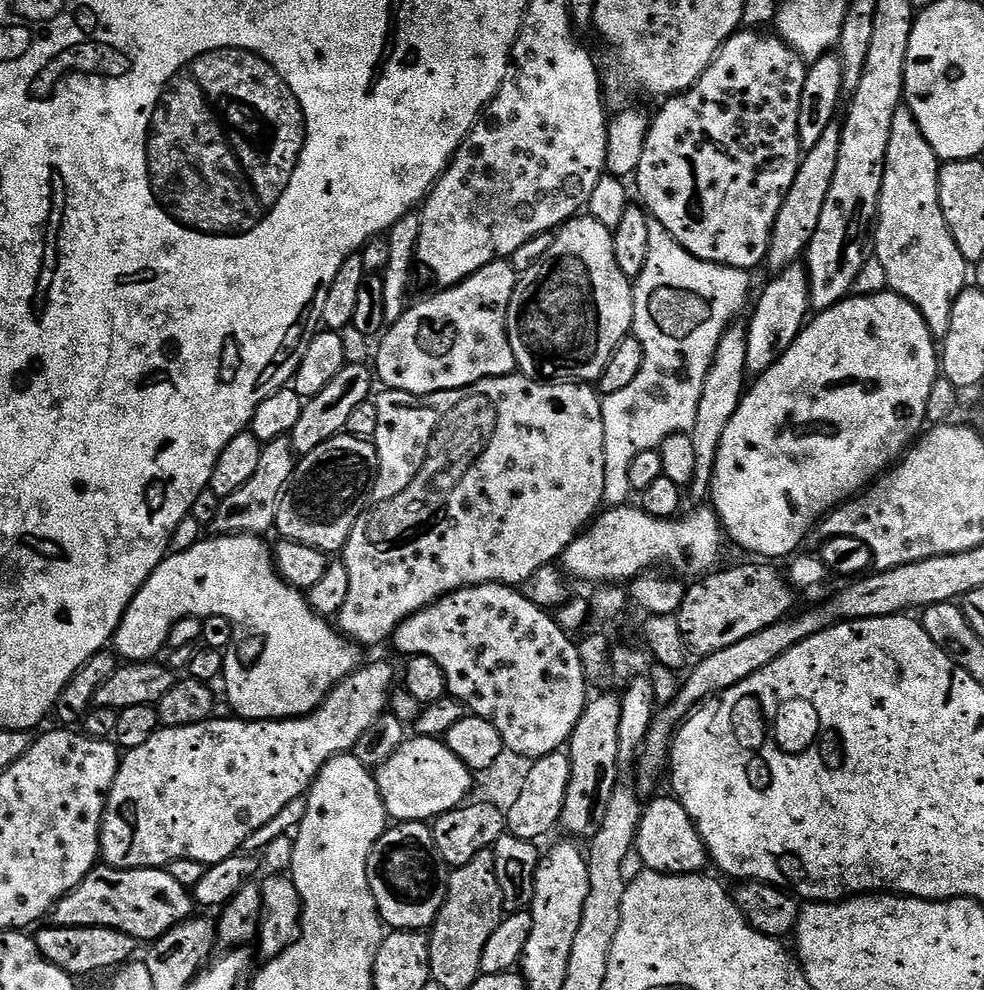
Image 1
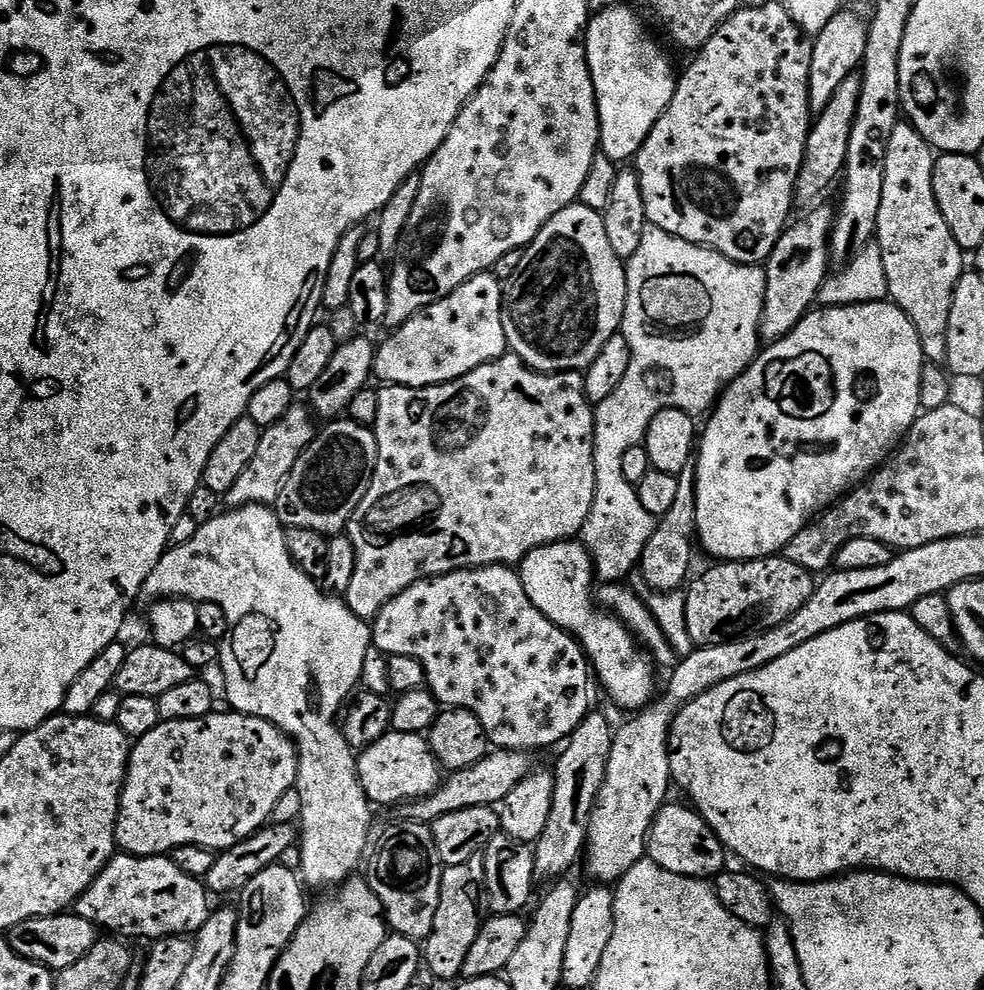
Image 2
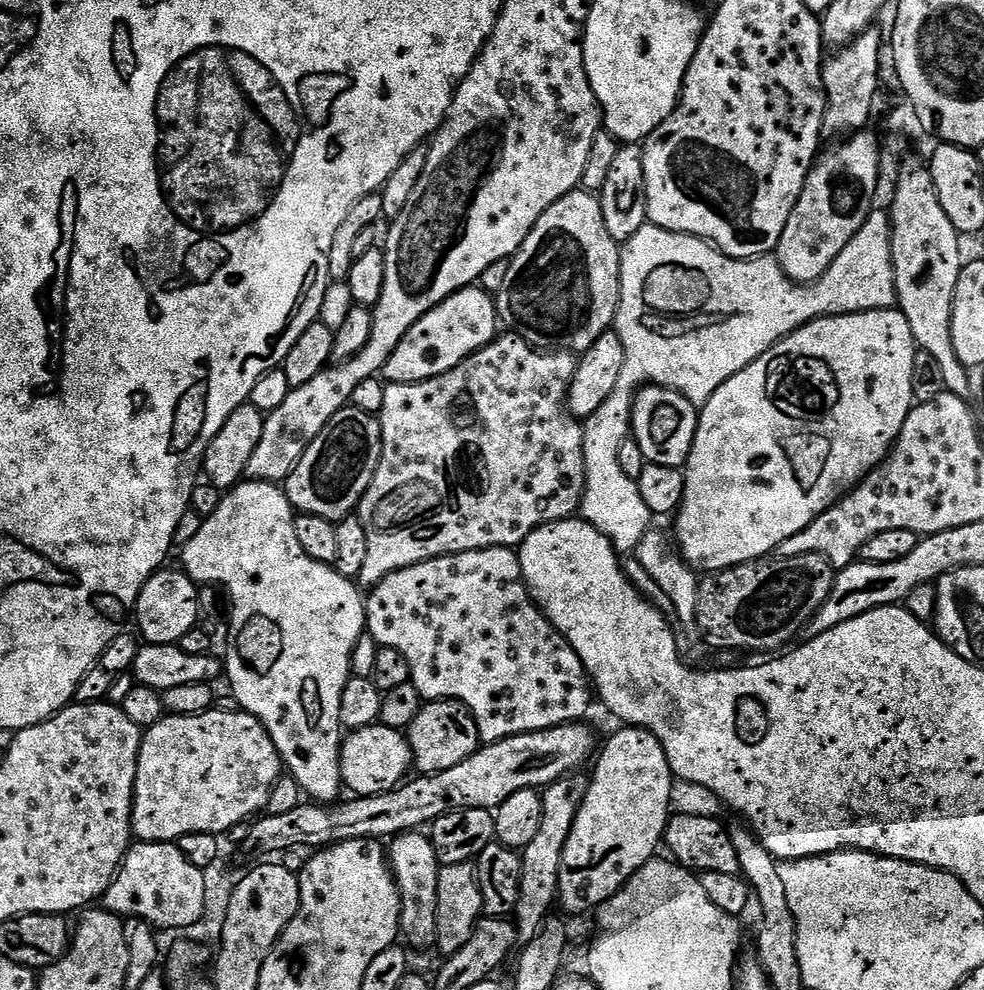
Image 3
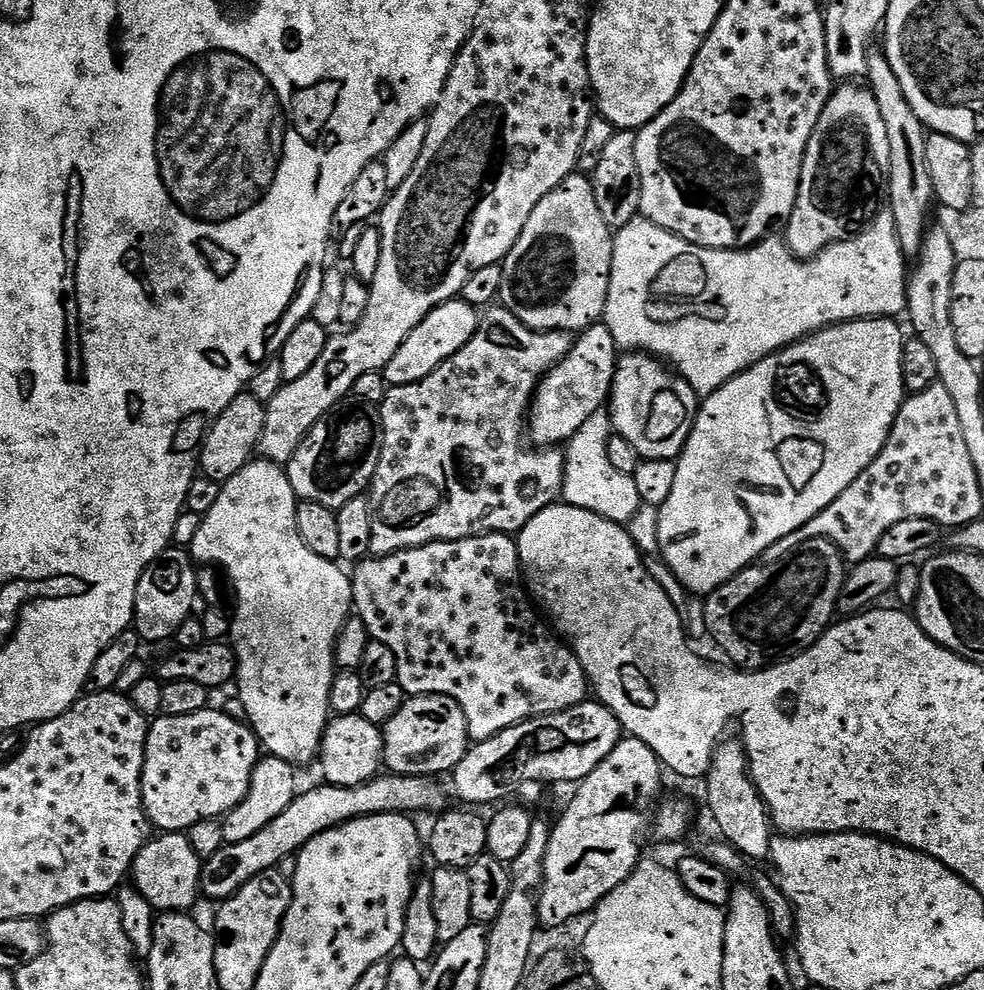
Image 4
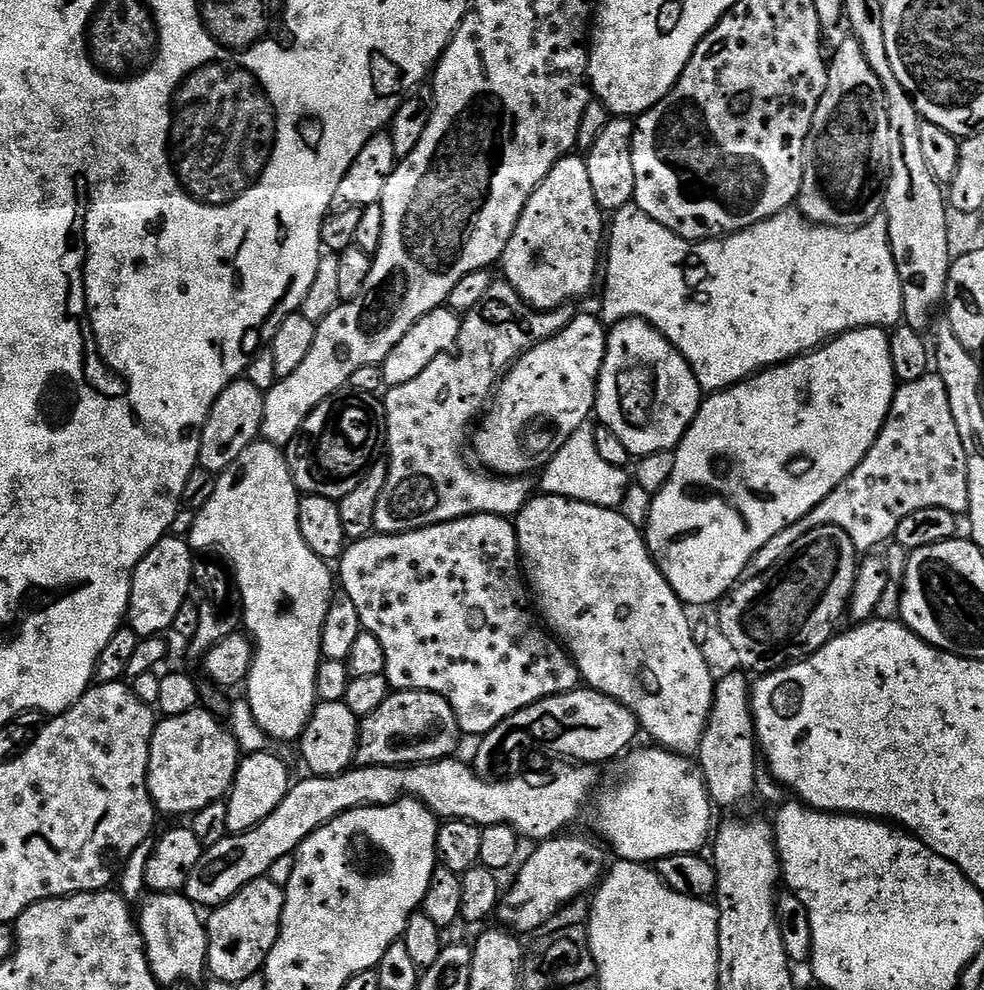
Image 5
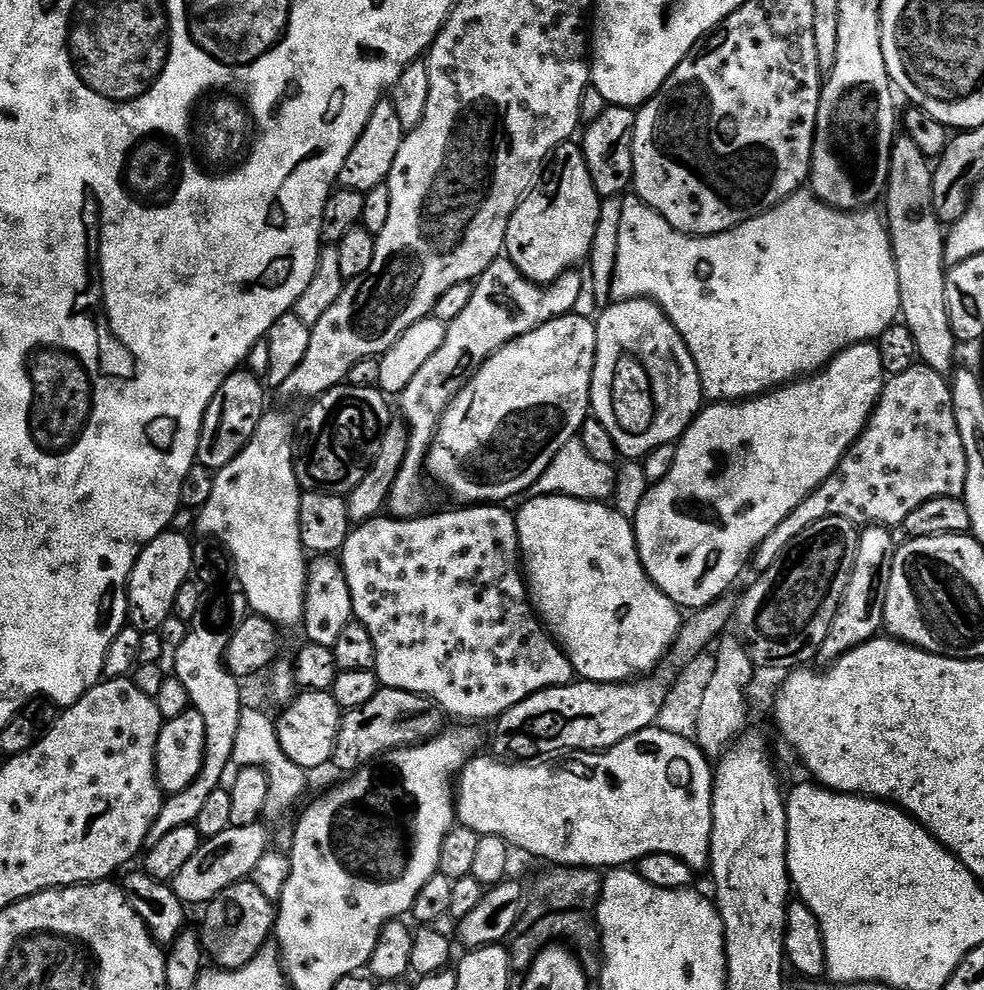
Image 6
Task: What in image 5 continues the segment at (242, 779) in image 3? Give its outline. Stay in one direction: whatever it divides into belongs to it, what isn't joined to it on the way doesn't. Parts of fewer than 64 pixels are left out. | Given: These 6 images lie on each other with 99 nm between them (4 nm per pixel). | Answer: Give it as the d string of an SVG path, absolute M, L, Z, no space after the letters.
M201 706L186 714L166 716L157 723L148 763L148 789L157 813L191 818L198 810L224 800L232 789L242 753L221 717L219 720L206 708Z

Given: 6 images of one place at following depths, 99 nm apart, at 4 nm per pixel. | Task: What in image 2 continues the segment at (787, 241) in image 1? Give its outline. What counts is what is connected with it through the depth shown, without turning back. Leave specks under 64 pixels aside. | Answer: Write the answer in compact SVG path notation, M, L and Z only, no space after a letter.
M854 74L850 78L846 78L846 82L842 82L842 86L838 86L838 91L835 92L834 98L830 98L830 103L826 106L826 110L822 110L815 117L812 125L812 133L808 135L808 146L804 155L804 165L796 183L795 203L797 205L815 205L819 201L816 199L835 180L837 183L841 179L844 164L848 161L850 138L854 130L856 115L858 114L862 88L861 77L859 75Z

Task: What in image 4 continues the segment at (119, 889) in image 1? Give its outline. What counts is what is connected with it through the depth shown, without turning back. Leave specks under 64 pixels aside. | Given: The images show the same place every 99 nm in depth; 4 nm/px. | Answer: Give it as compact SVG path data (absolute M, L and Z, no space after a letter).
M166 832L149 839L148 843L140 849L140 853L136 855L136 861L132 863L130 873L131 883L136 891L142 894L142 898L146 898L146 902L150 902L150 906L157 913L165 912L188 912L196 904L196 899L201 899L200 891L200 869L202 861L198 854L194 854L194 846L190 846L187 835L182 832Z

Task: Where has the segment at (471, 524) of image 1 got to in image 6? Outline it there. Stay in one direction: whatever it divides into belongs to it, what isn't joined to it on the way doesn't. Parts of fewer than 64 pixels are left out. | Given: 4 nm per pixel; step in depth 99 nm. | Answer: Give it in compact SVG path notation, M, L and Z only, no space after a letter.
M507 258L494 261L481 276L474 281L474 294L470 303L454 322L446 325L446 338L440 349L433 354L414 374L410 386L402 390L398 397L399 415L408 427L408 449L406 462L394 478L394 486L388 495L387 511L398 520L413 520L427 516L433 511L432 503L436 500L437 485L428 474L428 451L436 437L440 419L446 414L450 402L472 379L473 374L484 365L502 346L538 330L554 318L575 313L580 295L585 295L586 280L579 276L579 271L564 272L553 284L535 284L530 282Z

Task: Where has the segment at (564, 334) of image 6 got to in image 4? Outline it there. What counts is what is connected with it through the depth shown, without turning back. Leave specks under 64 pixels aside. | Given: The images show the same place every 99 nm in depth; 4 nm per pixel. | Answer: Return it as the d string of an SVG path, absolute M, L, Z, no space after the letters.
M602 322L579 333L570 354L545 374L532 397L532 407L526 417L526 432L531 443L536 446L563 445L576 433L578 426L590 418L590 414L601 411L612 395L617 359L614 334L610 334Z

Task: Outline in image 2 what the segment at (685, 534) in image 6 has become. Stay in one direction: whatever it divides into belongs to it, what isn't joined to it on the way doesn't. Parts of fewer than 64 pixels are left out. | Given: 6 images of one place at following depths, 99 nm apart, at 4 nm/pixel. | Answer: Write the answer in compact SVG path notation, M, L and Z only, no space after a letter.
M891 302L820 306L809 311L807 316L803 316L798 326L790 330L790 334L786 334L781 340L771 341L752 361L752 365L724 389L718 403L711 409L712 417L709 418L708 425L705 428L703 425L696 460L696 466L698 462L696 536L699 543L701 540L705 550L710 555L716 556L712 558L720 562L759 560L765 556L783 553L790 538L794 538L794 534L805 528L809 517L823 513L833 504L843 500L856 485L863 484L900 447L922 411L919 390L922 386L922 370L925 363L918 330L914 330L907 314L897 304Z

